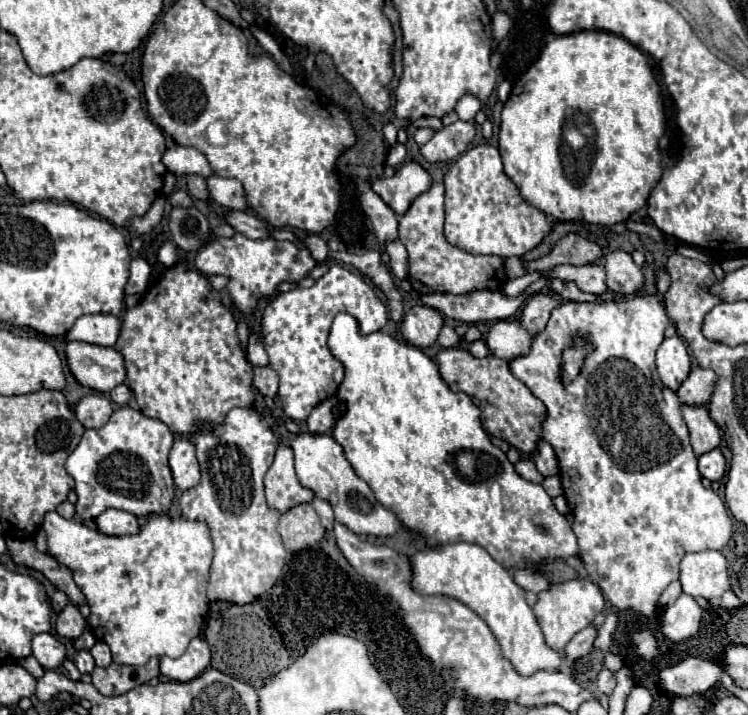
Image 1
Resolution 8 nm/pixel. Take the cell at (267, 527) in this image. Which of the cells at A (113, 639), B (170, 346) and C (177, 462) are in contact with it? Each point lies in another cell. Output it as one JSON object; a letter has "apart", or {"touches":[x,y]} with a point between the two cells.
{"A":{"touches":[213,549]},"B":{"touches":[224,420]},"C":{"touches":[199,466]}}

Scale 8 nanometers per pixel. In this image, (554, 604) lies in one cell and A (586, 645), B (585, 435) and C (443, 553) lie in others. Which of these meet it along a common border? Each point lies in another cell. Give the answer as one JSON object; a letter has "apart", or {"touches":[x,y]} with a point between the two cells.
{"A":{"touches":[574,635]},"B":{"touches":[600,589]},"C":{"touches":[542,632]}}

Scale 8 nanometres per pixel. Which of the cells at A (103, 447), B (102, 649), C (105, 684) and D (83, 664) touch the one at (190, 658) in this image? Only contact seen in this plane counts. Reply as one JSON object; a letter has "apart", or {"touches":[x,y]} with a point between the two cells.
{"A":"apart","B":"apart","C":{"touches":[158,668]},"D":"apart"}

